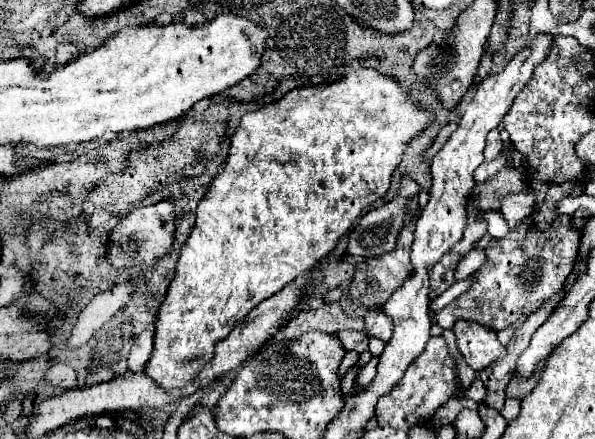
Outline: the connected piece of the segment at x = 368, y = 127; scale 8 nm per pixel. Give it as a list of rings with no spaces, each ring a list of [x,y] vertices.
[[[354,70],[348,72],[342,80],[332,82],[332,84],[322,84],[322,86],[308,86],[308,88],[296,88],[290,90],[288,94],[284,94],[280,100],[256,110],[256,112],[248,112],[244,114],[240,126],[236,128],[232,142],[230,142],[230,154],[226,158],[224,168],[218,172],[218,176],[212,182],[210,194],[198,204],[196,210],[196,224],[194,230],[190,232],[182,252],[180,252],[180,260],[176,266],[176,276],[170,282],[170,288],[166,292],[166,298],[158,310],[158,318],[156,318],[156,334],[154,334],[154,350],[152,350],[152,358],[148,360],[144,372],[146,376],[150,376],[160,388],[164,390],[172,390],[172,388],[184,388],[188,384],[192,384],[198,374],[204,370],[206,364],[212,362],[214,354],[216,354],[216,344],[222,342],[236,324],[240,324],[240,320],[244,320],[244,316],[256,308],[256,304],[260,304],[262,300],[274,296],[278,290],[282,290],[288,282],[292,282],[294,278],[306,274],[312,270],[312,266],[316,262],[320,262],[326,254],[330,254],[340,236],[354,224],[356,218],[362,216],[362,212],[378,198],[382,198],[388,188],[390,188],[390,174],[392,170],[400,164],[402,152],[406,148],[406,144],[418,136],[430,122],[432,122],[432,114],[420,110],[410,96],[404,92],[404,88],[398,84],[396,78],[390,76],[382,76],[376,70]]]

